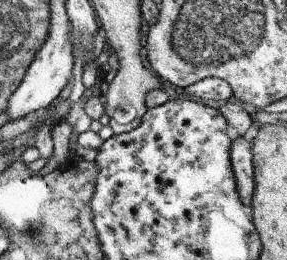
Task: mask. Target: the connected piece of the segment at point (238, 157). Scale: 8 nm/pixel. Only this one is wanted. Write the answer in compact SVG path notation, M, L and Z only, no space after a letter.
M232 136L231 165L239 199L246 206L252 205L252 195L255 189L251 150L249 136L243 138Z

